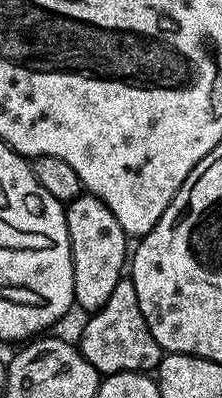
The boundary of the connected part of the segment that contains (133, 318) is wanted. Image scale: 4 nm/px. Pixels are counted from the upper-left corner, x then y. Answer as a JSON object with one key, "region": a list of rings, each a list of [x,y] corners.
{"region":[[[130,278],[117,282],[113,294],[101,310],[90,313],[86,317],[87,325],[77,339],[77,347],[82,356],[103,376],[112,376],[118,372],[154,373],[163,361],[163,347],[153,338],[149,326],[145,322],[145,314],[141,314],[141,306],[137,303],[137,290]]]}

